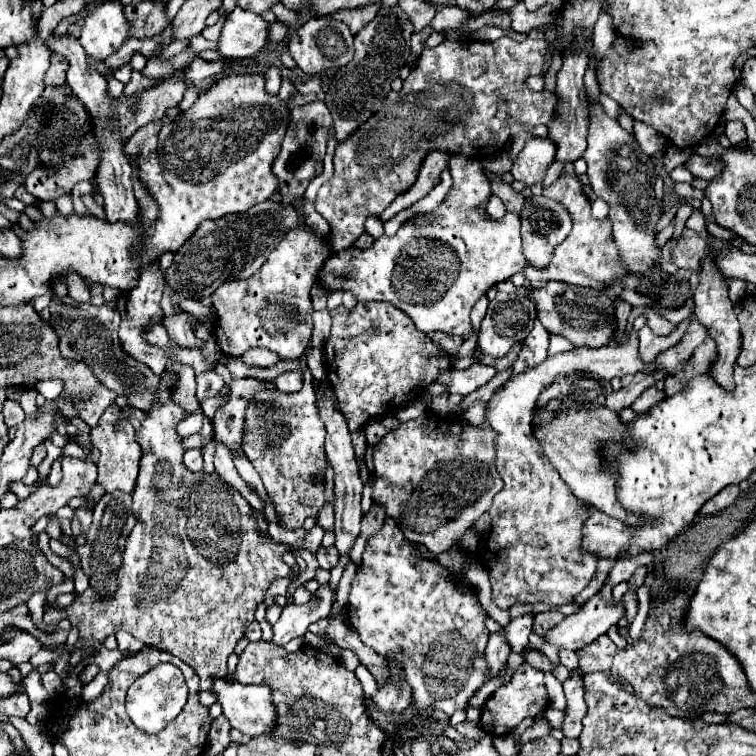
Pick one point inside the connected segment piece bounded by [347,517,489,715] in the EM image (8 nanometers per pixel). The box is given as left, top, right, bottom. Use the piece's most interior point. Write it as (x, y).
(406, 607)

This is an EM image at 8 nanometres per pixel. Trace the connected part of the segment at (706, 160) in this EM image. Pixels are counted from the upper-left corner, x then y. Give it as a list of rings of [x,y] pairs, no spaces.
[[[693,153],[689,159],[687,159],[687,163],[685,163],[685,167],[693,173],[693,177],[699,177],[699,179],[713,179],[715,175],[719,175],[721,173],[721,159],[717,161],[717,159],[713,159],[713,157],[701,157],[701,155],[697,155],[697,153]]]

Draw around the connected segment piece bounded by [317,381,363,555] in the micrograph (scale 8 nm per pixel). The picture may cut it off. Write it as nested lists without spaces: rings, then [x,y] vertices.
[[[321,381],[321,397],[323,401],[317,405],[321,411],[321,419],[325,419],[325,427],[327,427],[327,439],[325,439],[325,451],[327,451],[327,459],[335,471],[335,547],[339,551],[339,555],[347,555],[355,543],[355,539],[359,537],[359,523],[361,523],[361,489],[363,489],[363,481],[359,475],[359,465],[355,459],[355,451],[351,445],[351,437],[349,437],[349,429],[347,429],[347,421],[341,413],[335,413],[333,403],[325,397],[325,391],[329,389],[329,385],[325,381]]]

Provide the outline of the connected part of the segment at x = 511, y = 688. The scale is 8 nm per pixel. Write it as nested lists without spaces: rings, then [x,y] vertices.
[[[521,663],[517,667],[517,671],[513,673],[511,681],[505,683],[503,687],[499,687],[485,701],[485,705],[481,709],[481,725],[483,725],[485,733],[495,735],[495,737],[511,733],[523,719],[537,717],[541,713],[541,707],[545,707],[545,703],[549,703],[549,697],[547,697],[547,689],[543,685],[543,673],[529,667],[527,663]]]

